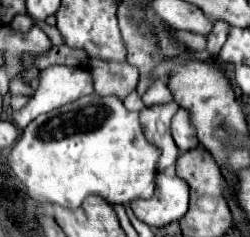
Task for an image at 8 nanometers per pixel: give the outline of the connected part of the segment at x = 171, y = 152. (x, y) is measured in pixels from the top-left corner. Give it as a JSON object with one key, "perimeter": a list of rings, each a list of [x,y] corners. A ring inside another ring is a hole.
{"perimeter":[[[167,103],[167,105],[157,105],[157,107],[147,107],[141,111],[141,127],[149,143],[161,149],[161,157],[157,163],[157,169],[167,169],[175,165],[179,149],[171,137],[171,117],[179,109],[177,103]]]}

